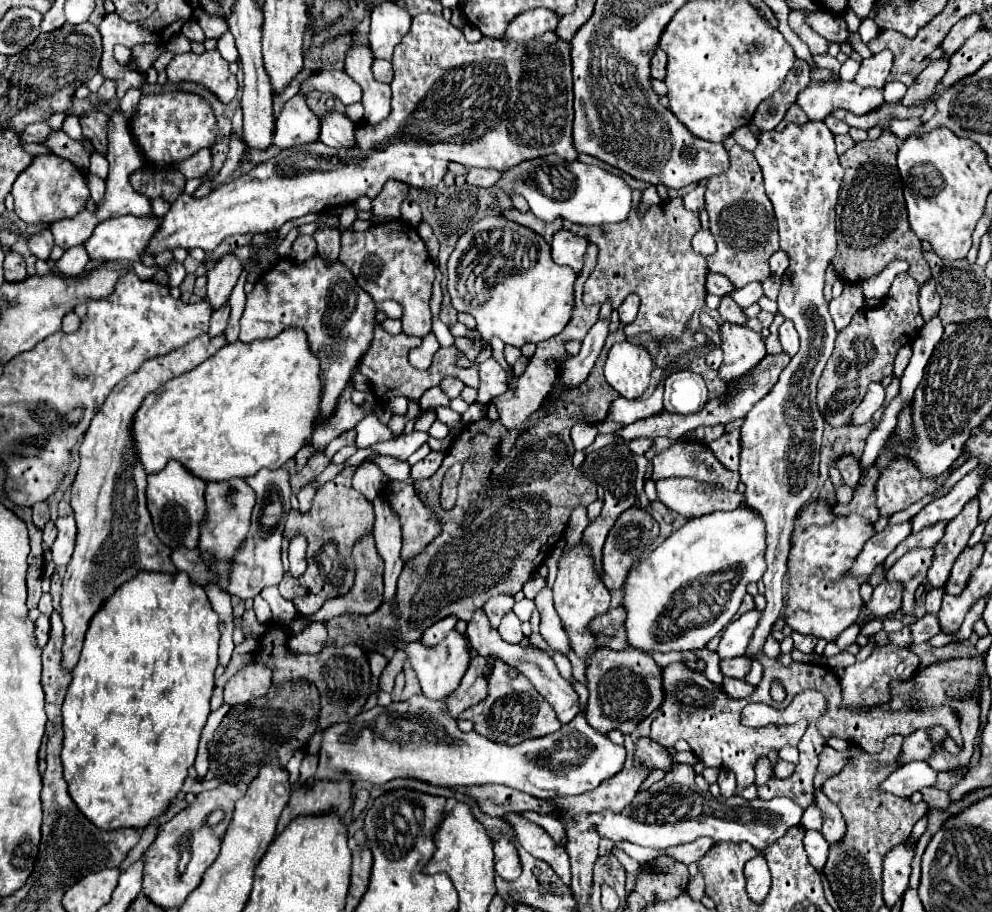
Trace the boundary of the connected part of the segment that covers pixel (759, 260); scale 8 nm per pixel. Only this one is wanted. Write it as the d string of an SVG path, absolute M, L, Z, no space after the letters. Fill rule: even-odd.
M739 145L729 149L731 167L717 177L707 179L705 209L709 213L709 231L715 237L717 251L707 257L707 267L713 273L725 275L735 287L745 287L751 281L765 281L771 277L769 257L779 251L779 233L773 205L763 189L763 173L755 163L753 151ZM727 247L727 263L725 263Z

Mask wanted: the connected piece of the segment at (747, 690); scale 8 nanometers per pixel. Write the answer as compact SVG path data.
M723 679L723 687L725 687L725 691L731 695L731 697L749 697L751 693L753 693L753 685L749 685L747 681L743 681L743 679Z

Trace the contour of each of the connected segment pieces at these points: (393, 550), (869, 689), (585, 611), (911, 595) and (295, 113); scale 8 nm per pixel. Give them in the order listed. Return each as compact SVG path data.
M377 497L373 501L373 507L375 507L373 535L375 535L377 551L385 561L383 601L387 601L387 603L391 603L391 607L395 607L395 587L397 587L397 579L399 579L401 569L403 569L403 561L399 557L401 527L399 527L399 519L393 515L393 511L387 507L387 503L383 503L381 497Z
M883 645L883 647L875 647L873 653L865 659L865 661L857 661L855 665L845 669L845 675L841 677L841 687L843 687L843 703L847 707L855 705L855 707L873 707L873 705L881 705L889 699L889 679L909 679L917 667L919 667L921 659L909 651L909 649L901 649L895 645Z
M579 543L573 551L569 551L561 561L559 561L559 573L557 573L557 581L553 585L553 597L555 597L555 611L559 613L565 633L571 641L573 651L577 653L577 657L581 661L585 661L585 665L591 661L591 655L595 651L595 633L591 631L589 623L605 613L609 609L609 591L607 587L599 581L599 575L595 573L595 567L591 563L591 553L587 551L587 547L583 543Z
M913 549L905 553L885 575L887 583L903 583L903 603L901 603L903 615L913 615L915 611L915 591L927 575L931 557L933 549Z
M305 95L291 97L275 123L273 145L289 149L295 145L307 145L319 140L321 119L305 103Z

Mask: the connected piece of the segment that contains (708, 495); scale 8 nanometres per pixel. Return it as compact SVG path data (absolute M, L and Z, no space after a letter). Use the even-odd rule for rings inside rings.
M689 477L661 479L657 485L657 499L671 511L685 517L701 517L713 511L731 511L745 503L739 493L725 493L719 487L707 487Z

